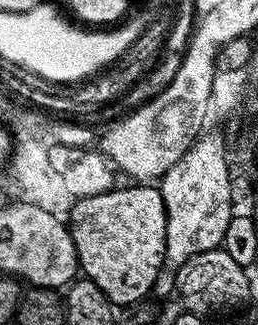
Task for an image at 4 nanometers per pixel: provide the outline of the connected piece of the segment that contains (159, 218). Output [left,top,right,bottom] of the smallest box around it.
[69,185,166,305]

